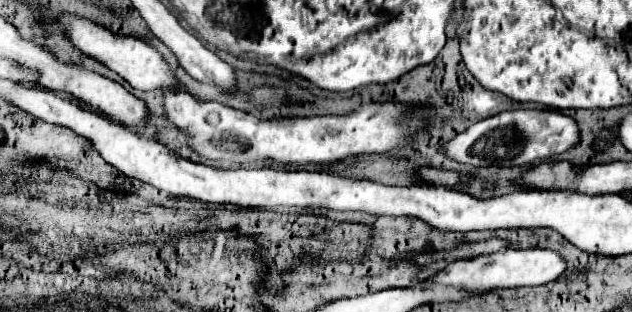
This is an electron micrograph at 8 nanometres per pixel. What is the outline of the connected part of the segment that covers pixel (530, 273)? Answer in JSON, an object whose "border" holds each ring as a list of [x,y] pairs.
{"border":[[[528,247],[528,249],[504,249],[496,255],[480,255],[480,259],[462,259],[456,263],[450,263],[444,271],[432,277],[436,283],[452,285],[452,287],[464,287],[464,289],[504,289],[504,287],[534,287],[534,285],[546,285],[568,269],[568,261],[550,249],[540,247]]]}

